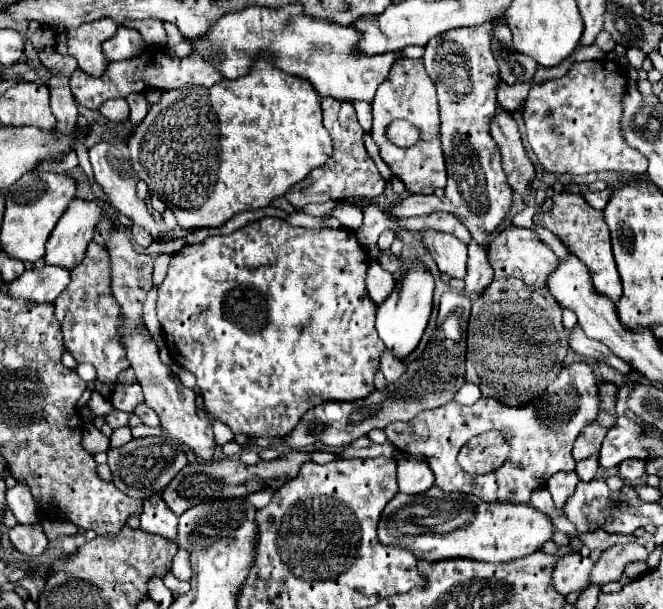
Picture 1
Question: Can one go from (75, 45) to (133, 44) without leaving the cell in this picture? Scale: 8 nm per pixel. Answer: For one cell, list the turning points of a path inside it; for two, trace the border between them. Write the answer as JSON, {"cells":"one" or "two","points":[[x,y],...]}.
{"cells":"two","points":[[108,64],[103,55],[101,45],[103,41],[114,37],[120,26]]}

